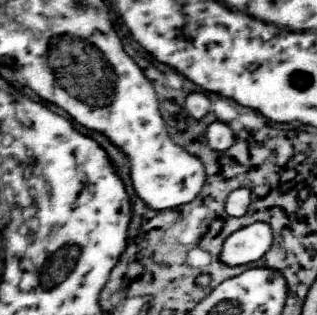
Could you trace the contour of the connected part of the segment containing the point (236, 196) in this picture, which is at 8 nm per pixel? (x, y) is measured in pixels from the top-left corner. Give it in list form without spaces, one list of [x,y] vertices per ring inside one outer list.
[[[236,189],[228,195],[228,201],[226,201],[226,213],[230,217],[242,217],[246,215],[248,211],[248,205],[250,205],[250,191],[248,189]]]

